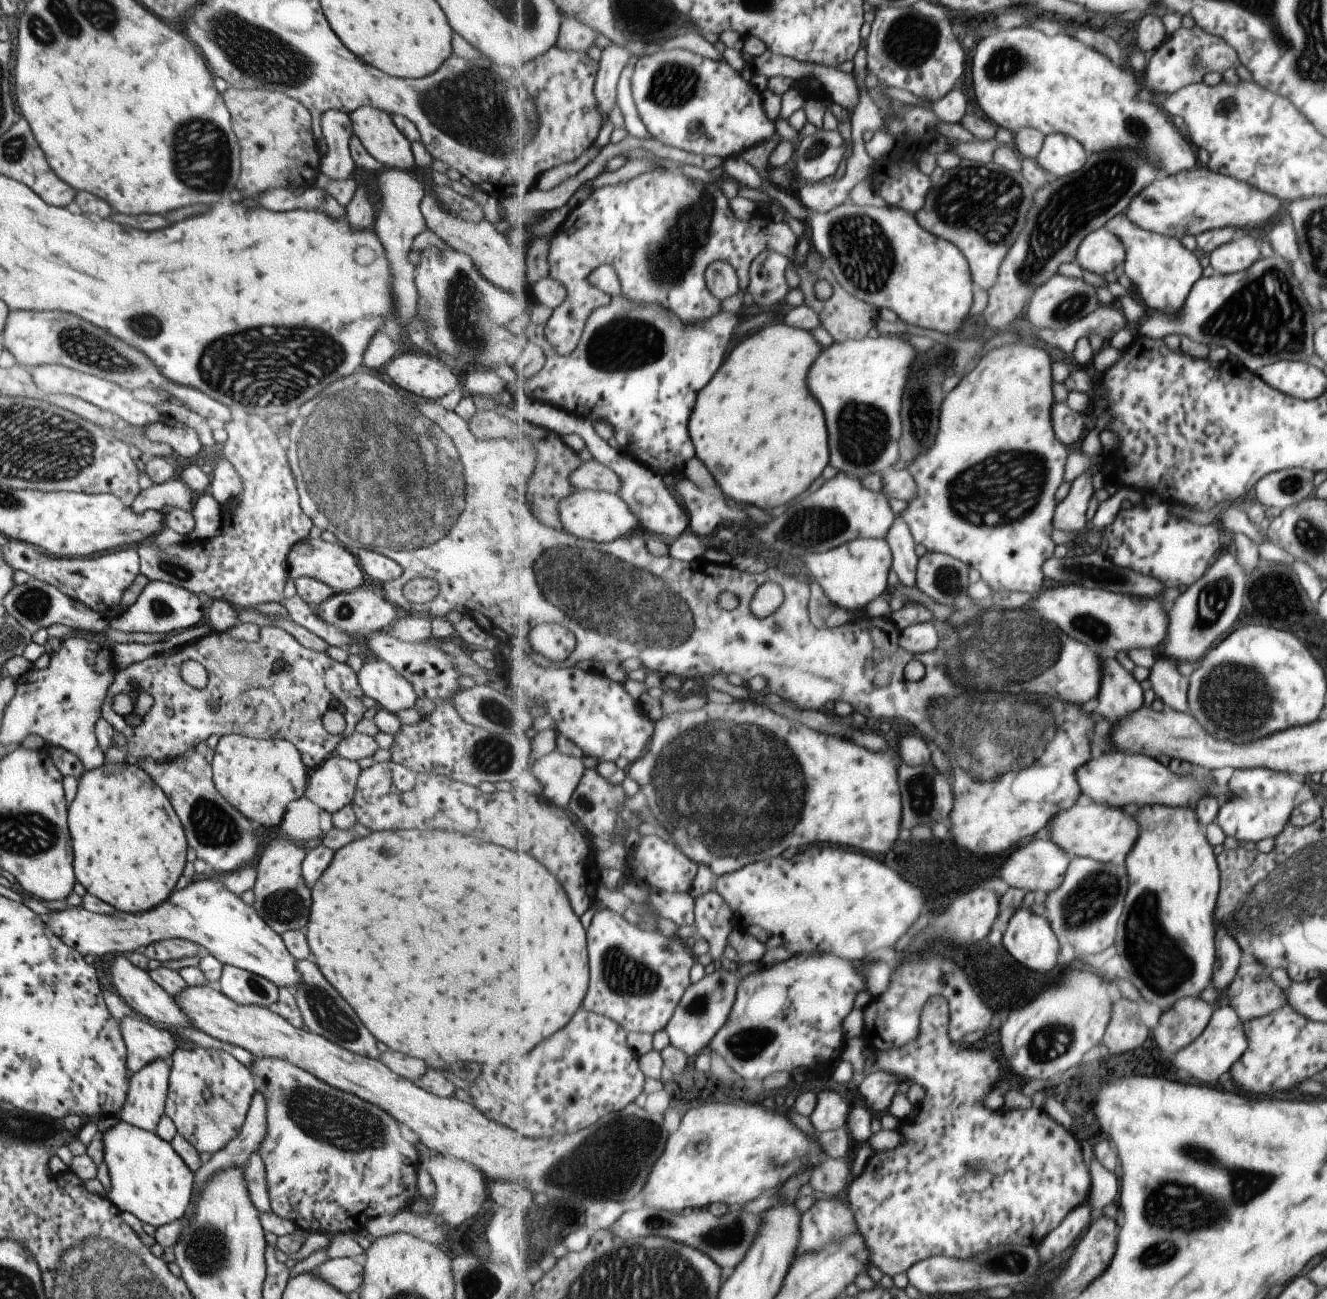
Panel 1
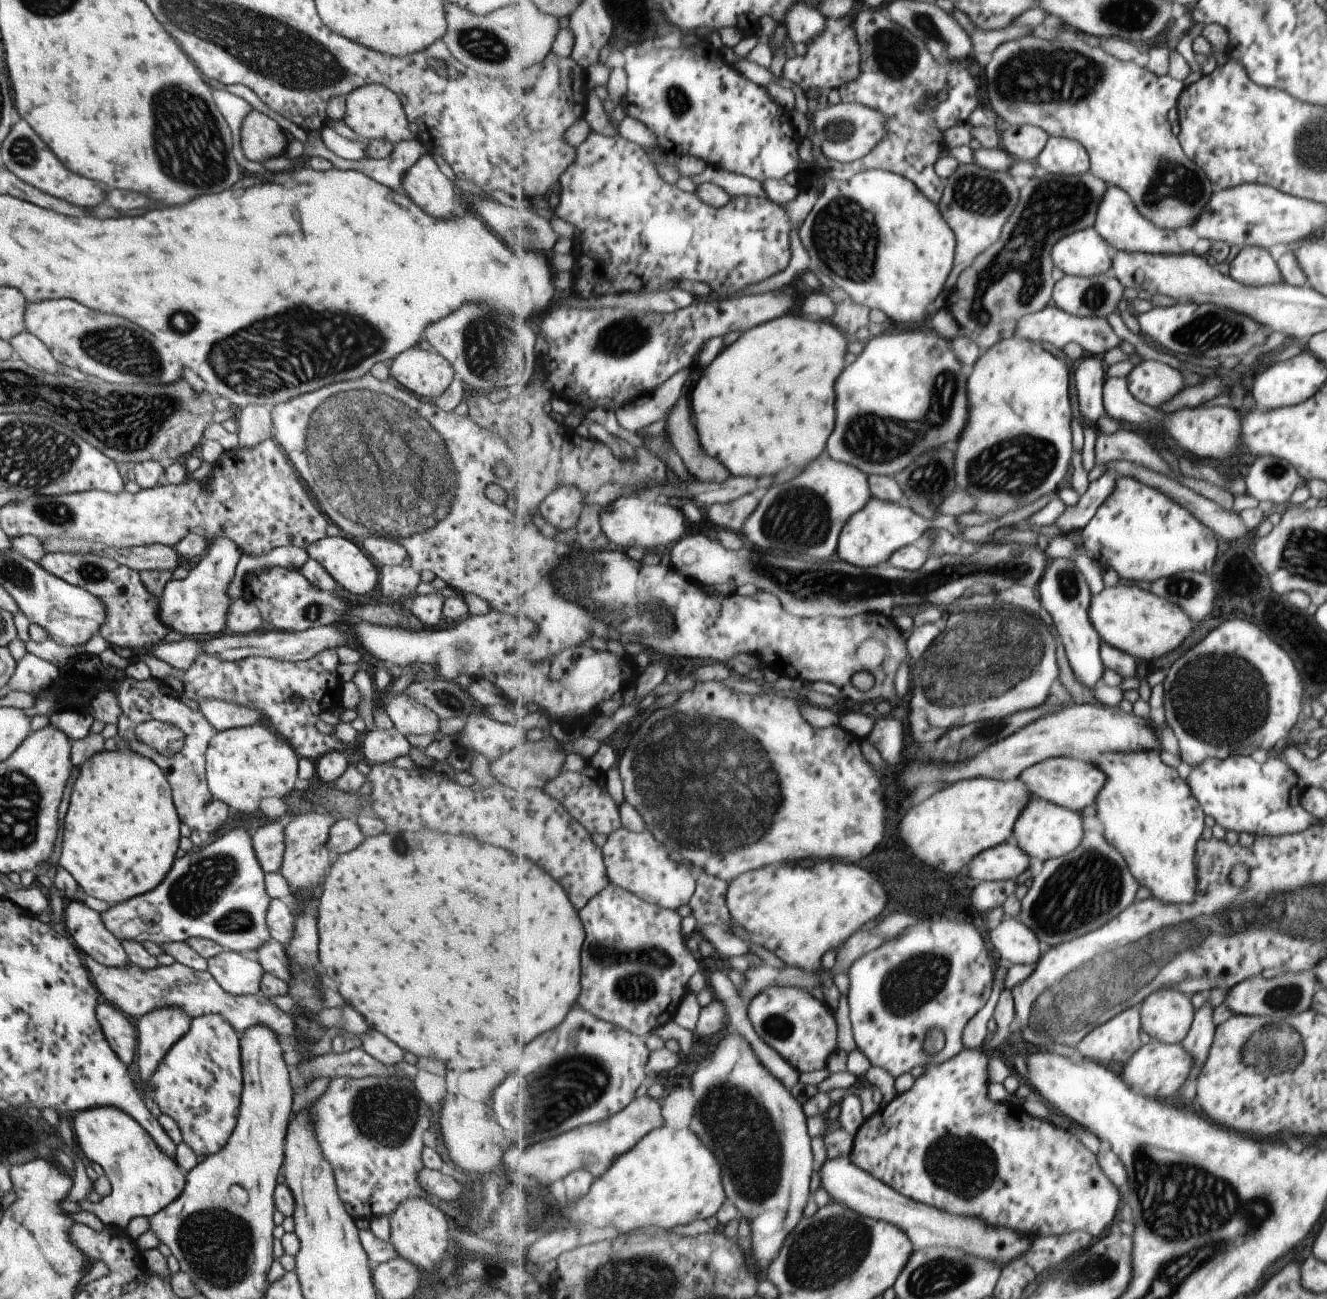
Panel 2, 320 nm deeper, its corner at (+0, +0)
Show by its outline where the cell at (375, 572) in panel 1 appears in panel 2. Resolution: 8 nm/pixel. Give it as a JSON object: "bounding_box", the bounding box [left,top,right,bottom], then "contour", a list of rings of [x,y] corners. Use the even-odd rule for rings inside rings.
{"bounding_box":[359,536,406,568],"contour":[[[367,536],[359,543],[359,547],[377,568],[399,566],[406,558],[401,544],[383,536]]]}

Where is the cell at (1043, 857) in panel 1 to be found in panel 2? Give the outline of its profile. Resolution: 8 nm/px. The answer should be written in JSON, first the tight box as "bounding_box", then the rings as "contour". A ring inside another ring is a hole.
{"bounding_box":[969,841,1029,882],"contour":[[[1015,841],[991,848],[969,865],[969,876],[981,882],[1016,879],[1029,869],[1029,856]]]}

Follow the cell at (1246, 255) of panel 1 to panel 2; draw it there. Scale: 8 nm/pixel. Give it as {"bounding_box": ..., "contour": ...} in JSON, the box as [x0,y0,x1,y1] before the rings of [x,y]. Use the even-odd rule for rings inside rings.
{"bounding_box":[1228,246,1283,286],"contour":[[[1245,246],[1228,261],[1229,277],[1246,286],[1267,286],[1283,282],[1279,270],[1265,248]]]}

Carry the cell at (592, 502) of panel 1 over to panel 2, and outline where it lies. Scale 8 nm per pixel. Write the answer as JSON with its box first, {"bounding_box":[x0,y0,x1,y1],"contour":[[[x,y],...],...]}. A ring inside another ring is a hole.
{"bounding_box":[601,495,687,551],"contour":[[[643,495],[621,496],[613,502],[613,505],[601,512],[603,532],[612,543],[623,550],[640,547],[647,551],[649,548],[653,550],[659,546],[669,546],[673,542],[676,544],[685,537],[687,522],[679,504],[675,501],[659,504],[659,502]]]}

